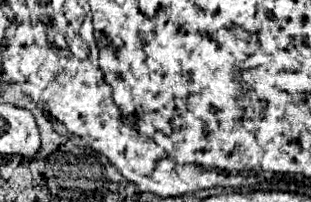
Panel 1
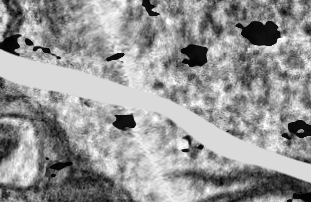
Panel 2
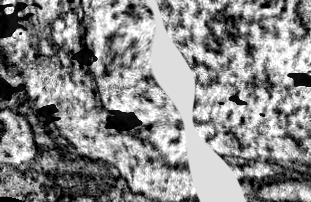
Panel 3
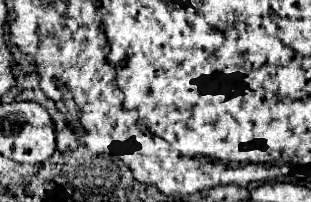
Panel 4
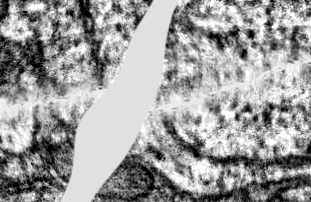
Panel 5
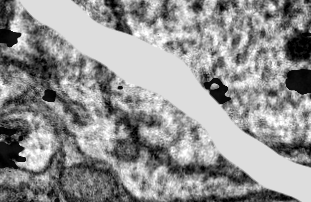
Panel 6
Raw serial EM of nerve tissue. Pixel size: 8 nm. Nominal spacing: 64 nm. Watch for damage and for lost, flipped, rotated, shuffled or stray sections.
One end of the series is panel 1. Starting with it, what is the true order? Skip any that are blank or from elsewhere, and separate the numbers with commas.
1, 2, 3, 4, 5, 6

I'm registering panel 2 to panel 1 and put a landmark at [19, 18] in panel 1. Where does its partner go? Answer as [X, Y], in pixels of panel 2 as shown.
[23, 13]

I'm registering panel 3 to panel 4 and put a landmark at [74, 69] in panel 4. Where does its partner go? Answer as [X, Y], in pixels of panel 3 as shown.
[62, 74]

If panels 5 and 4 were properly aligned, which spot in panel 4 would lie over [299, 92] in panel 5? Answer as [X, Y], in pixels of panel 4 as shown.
[275, 87]

